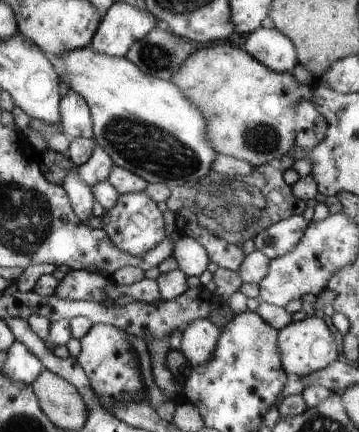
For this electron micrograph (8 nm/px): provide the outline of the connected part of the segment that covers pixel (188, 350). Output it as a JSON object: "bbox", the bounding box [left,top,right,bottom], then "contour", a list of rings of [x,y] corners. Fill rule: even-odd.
{"bbox":[181,319,221,367],"contour":[[[196,319],[186,331],[182,331],[181,351],[191,367],[200,367],[214,357],[220,339],[221,327],[209,319]]]}

